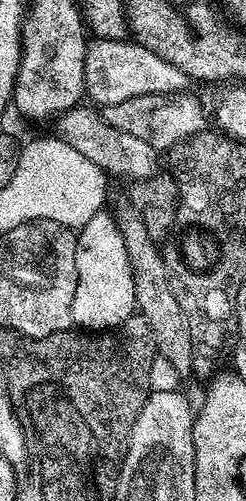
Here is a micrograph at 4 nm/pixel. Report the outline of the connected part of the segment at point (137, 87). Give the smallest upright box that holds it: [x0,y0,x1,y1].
[84,38,187,108]

